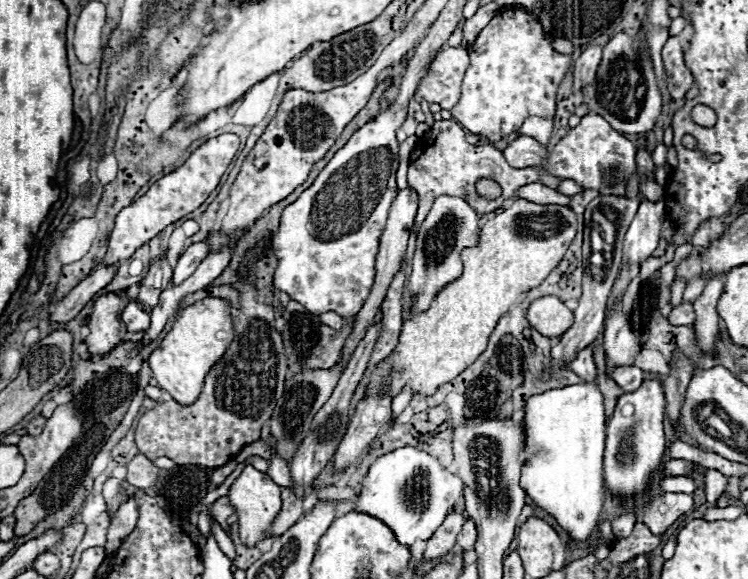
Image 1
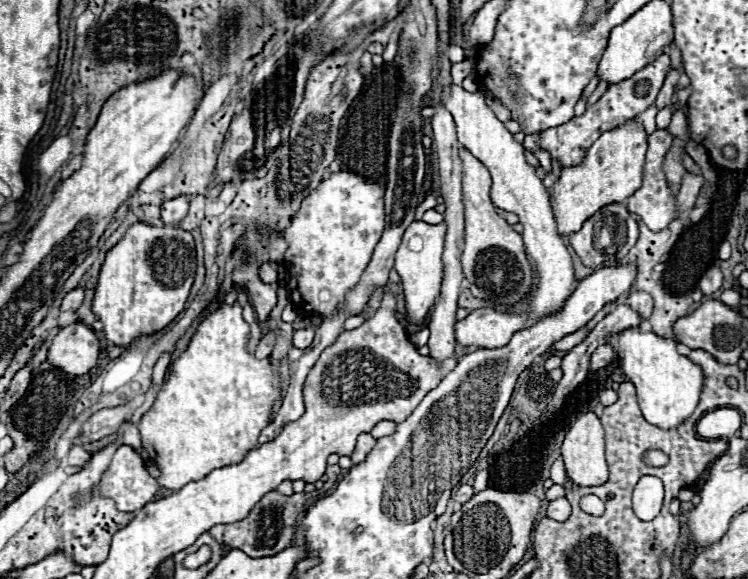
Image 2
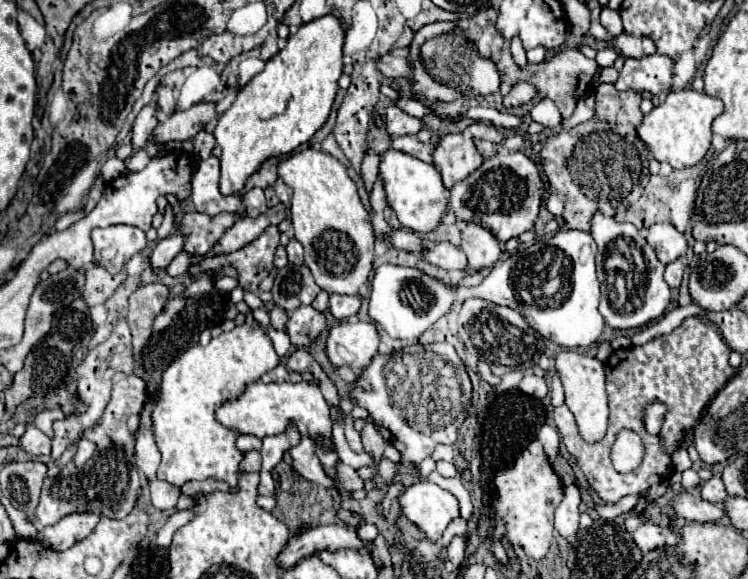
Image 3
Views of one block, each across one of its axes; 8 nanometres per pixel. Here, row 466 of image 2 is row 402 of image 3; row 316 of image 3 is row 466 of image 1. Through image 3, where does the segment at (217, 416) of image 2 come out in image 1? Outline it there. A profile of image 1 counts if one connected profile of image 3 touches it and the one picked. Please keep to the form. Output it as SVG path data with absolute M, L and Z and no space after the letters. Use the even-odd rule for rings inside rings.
M246 466L242 474L236 478L236 482L230 486L228 492L230 506L238 514L238 524L240 524L240 538L246 546L254 546L264 538L264 532L270 528L272 520L280 512L282 500L280 500L280 486L272 482L272 478L254 466Z

